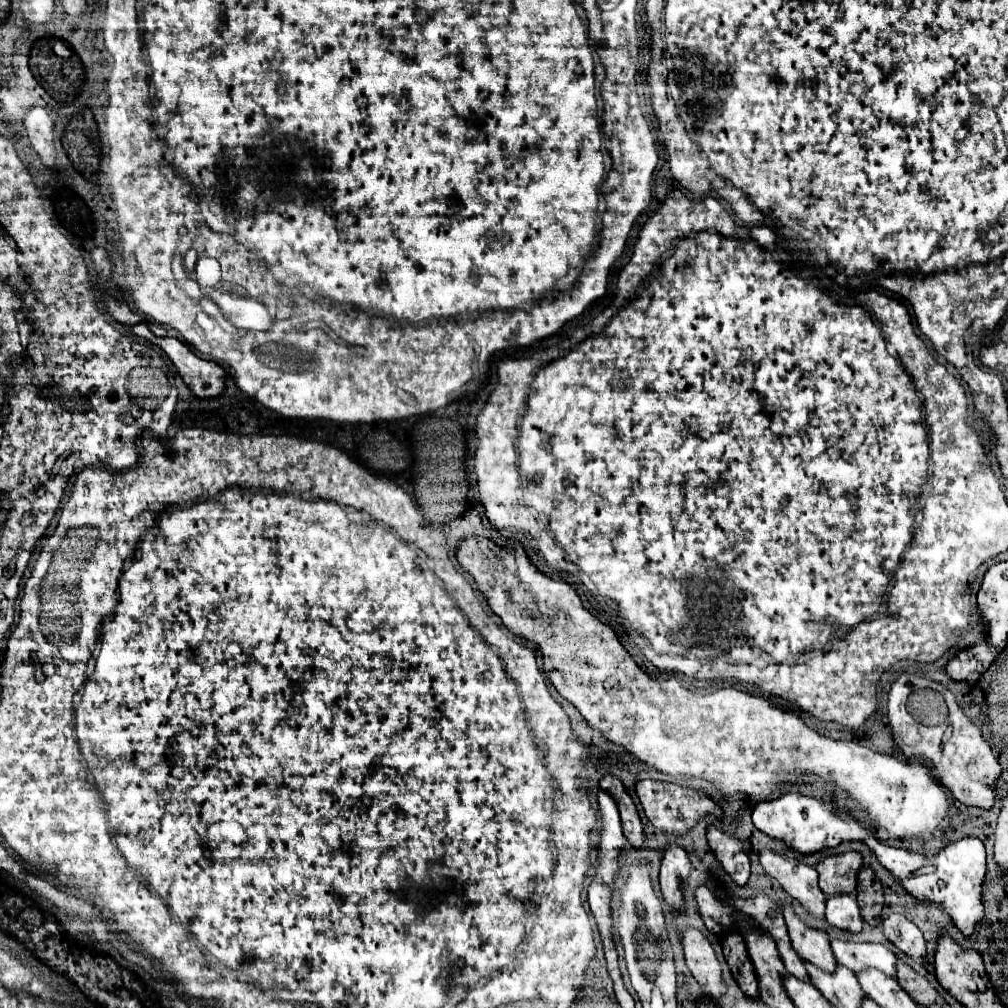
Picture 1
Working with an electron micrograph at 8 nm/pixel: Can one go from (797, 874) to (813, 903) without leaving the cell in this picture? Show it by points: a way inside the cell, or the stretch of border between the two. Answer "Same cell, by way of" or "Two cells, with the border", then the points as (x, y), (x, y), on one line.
Same cell, by way of (803, 891)

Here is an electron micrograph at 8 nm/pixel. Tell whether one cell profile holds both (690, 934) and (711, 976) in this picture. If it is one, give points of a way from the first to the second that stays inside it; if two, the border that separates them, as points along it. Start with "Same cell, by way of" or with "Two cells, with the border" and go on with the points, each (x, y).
Same cell, by way of (700, 955)

